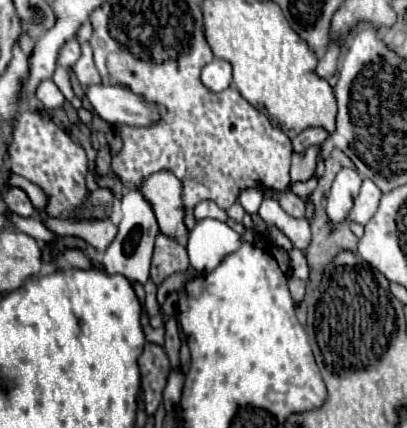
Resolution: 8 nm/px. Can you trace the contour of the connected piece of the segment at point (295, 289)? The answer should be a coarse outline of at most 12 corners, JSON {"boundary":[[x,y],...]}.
{"boundary":[[290,277],[290,294],[295,302],[305,297],[306,283]]}

